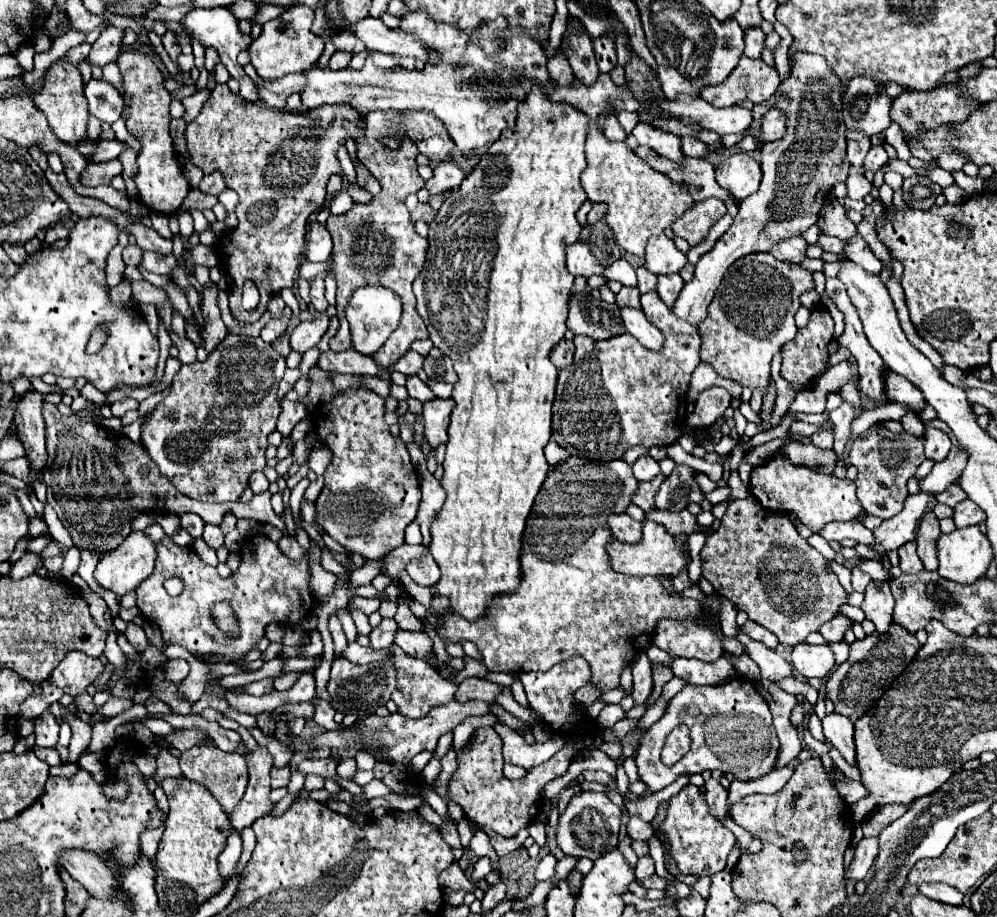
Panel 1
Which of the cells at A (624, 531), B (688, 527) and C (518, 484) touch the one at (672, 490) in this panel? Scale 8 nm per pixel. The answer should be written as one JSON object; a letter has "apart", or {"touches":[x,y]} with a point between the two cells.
{"A":"apart","B":{"touches":[671,510]},"C":"apart"}

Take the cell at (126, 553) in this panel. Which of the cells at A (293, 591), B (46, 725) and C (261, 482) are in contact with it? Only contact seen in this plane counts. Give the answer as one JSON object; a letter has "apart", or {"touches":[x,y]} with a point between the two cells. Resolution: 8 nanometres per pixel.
{"A":{"touches":[154,567]},"B":"apart","C":"apart"}

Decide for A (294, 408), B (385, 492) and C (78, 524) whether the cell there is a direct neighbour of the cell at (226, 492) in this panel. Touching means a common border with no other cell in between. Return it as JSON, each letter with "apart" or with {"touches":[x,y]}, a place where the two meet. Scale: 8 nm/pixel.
{"A":{"touches":[279,414]},"B":"apart","C":{"touches":[176,488]}}

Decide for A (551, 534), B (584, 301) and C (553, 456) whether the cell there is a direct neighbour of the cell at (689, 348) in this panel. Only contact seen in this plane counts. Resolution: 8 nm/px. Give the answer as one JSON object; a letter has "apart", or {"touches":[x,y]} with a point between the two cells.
{"A":{"touches":[595,460]},"B":{"touches":[597,339]},"C":{"touches":[561,446]}}

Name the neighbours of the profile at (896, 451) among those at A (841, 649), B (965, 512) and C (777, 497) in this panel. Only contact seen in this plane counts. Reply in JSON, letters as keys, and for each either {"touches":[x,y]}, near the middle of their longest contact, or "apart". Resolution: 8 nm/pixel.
{"A":"apart","B":"apart","C":{"touches":[857,496]}}

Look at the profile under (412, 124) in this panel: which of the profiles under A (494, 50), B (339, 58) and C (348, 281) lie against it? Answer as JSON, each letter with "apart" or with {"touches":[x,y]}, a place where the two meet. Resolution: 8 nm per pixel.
{"A":{"touches":[440,120]},"B":"apart","C":{"touches":[408,135]}}

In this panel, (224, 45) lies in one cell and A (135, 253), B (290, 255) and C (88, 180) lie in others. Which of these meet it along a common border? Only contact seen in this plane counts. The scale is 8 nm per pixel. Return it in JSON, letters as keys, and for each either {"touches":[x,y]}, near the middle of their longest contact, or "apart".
{"A":"apart","B":{"touches":[248,99]},"C":"apart"}

